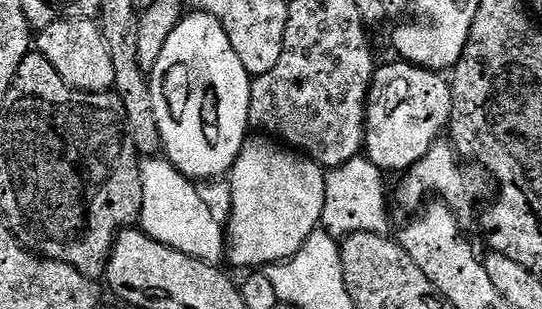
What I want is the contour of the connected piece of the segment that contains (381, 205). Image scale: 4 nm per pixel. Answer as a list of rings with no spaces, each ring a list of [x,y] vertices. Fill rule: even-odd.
[[[364,155],[326,173],[325,208],[322,209],[322,229],[336,238],[344,238],[359,231],[374,235],[390,235],[389,214],[385,200],[384,173]]]

